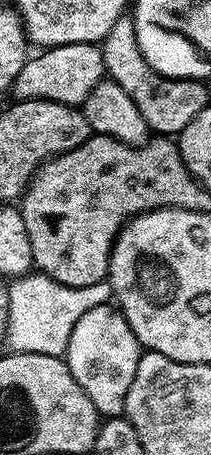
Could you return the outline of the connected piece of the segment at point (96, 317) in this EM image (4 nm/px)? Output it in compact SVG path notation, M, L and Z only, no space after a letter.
M106 303L81 314L81 318L77 318L77 324L73 326L73 332L69 334L65 359L73 378L77 378L77 386L81 386L81 390L85 390L85 394L89 394L89 402L93 402L100 417L119 418L123 416L125 394L129 394L133 374L137 374L137 362L140 355L141 345L139 339L133 334L129 322L118 307Z

